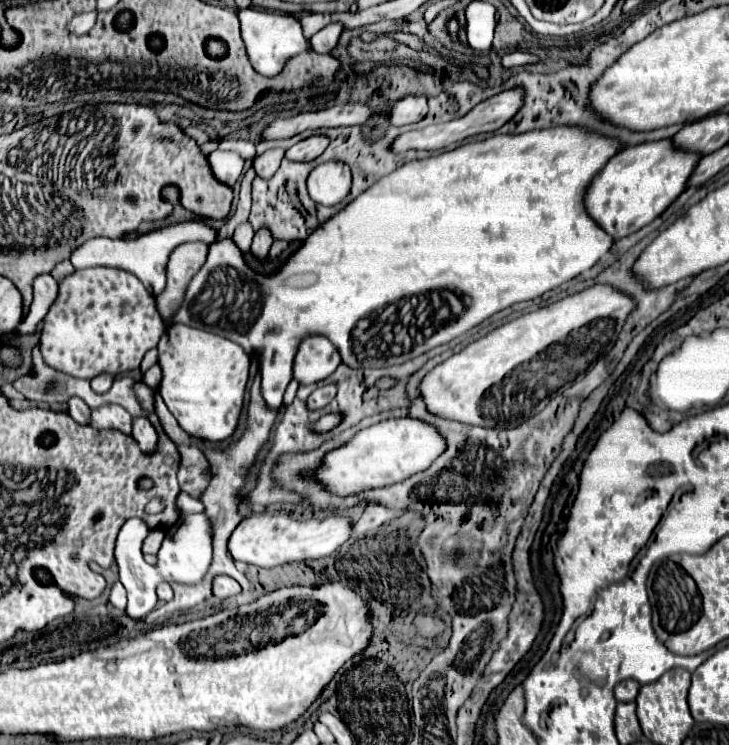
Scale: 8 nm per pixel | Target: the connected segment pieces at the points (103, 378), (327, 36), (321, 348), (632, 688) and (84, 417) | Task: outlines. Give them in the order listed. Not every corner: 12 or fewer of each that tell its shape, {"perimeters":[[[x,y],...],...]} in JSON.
{"perimeters":[[[100,374],[94,378],[94,392],[99,394],[111,388],[111,374]],[[330,24],[310,38],[312,50],[330,54],[342,26]],[[302,340],[294,358],[298,384],[316,384],[340,366],[334,344]],[[636,680],[616,684],[618,702],[636,700],[640,684]],[[70,398],[68,412],[78,424],[90,424],[90,408]]]}

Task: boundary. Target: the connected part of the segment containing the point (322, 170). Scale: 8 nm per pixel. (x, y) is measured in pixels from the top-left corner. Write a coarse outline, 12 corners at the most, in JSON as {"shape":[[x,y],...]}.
{"shape":[[344,162],[318,164],[306,180],[310,198],[324,206],[350,192]]}

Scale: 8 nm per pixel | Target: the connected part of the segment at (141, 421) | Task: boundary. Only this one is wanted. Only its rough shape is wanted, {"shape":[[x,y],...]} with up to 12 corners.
{"shape":[[134,418],[132,438],[140,450],[158,450],[158,432],[146,418]]}

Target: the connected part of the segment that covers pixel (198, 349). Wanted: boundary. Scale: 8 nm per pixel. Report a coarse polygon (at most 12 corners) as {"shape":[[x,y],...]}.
{"shape":[[172,324],[158,392],[184,432],[236,432],[250,374],[238,344]]}

